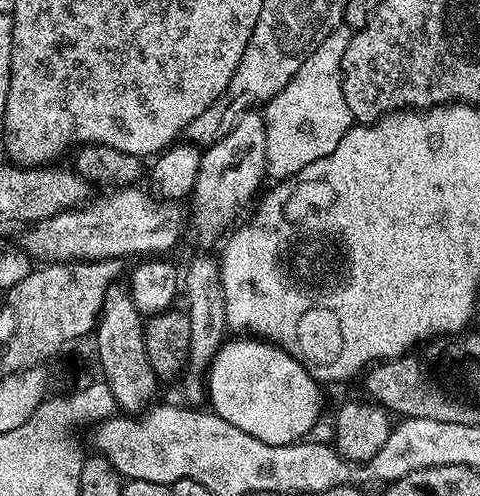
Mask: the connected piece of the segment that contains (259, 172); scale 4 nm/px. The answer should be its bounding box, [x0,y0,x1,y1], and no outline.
[190,111,266,244]

